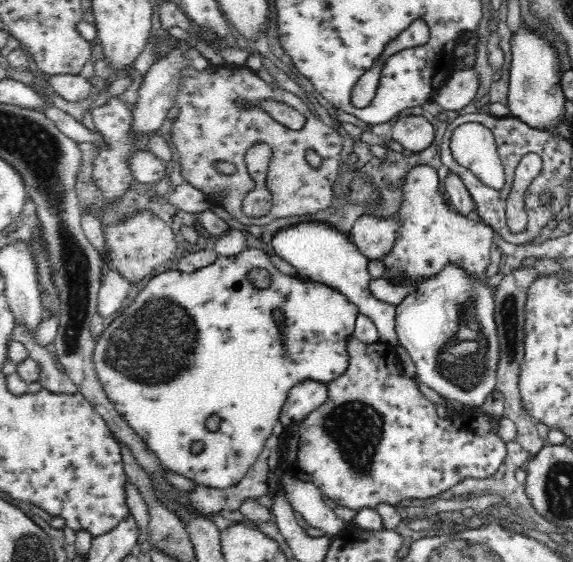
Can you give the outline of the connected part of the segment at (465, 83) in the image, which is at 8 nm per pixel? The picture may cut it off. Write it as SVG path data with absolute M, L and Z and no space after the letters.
M475 69L455 71L437 92L435 102L445 110L461 110L473 101L479 86L480 80Z

